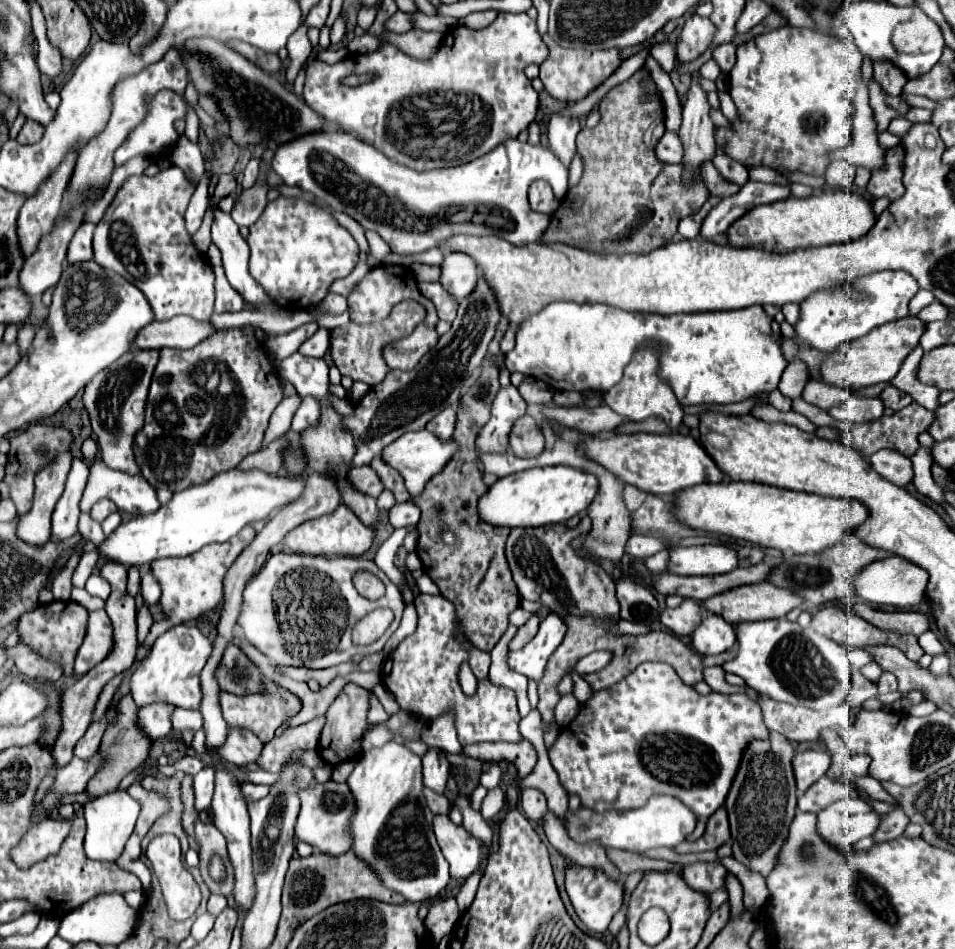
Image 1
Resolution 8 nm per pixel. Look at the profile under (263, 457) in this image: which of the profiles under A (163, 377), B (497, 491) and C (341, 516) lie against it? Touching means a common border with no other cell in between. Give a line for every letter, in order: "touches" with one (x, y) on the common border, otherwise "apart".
A: touches (249, 454)
B: apart
C: apart

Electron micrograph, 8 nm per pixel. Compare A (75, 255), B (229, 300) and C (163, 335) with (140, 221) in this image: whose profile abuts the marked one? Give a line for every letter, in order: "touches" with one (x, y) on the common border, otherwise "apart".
A: touches (92, 241)
B: touches (213, 288)
C: touches (184, 315)

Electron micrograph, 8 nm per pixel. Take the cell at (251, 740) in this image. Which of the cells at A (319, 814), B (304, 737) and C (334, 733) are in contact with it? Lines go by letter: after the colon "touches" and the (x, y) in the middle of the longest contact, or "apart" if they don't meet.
A: apart
B: touches (261, 753)
C: apart

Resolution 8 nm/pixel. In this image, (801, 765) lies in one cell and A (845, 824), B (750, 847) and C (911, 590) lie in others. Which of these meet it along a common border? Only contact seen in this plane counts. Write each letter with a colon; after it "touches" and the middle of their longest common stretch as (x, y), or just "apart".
A: apart
B: touches (793, 774)
C: apart

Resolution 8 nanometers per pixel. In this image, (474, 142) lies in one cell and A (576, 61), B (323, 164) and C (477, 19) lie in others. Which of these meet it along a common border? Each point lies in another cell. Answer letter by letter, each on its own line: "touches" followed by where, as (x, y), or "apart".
A: touches (547, 48)
B: touches (409, 167)
C: touches (479, 29)

